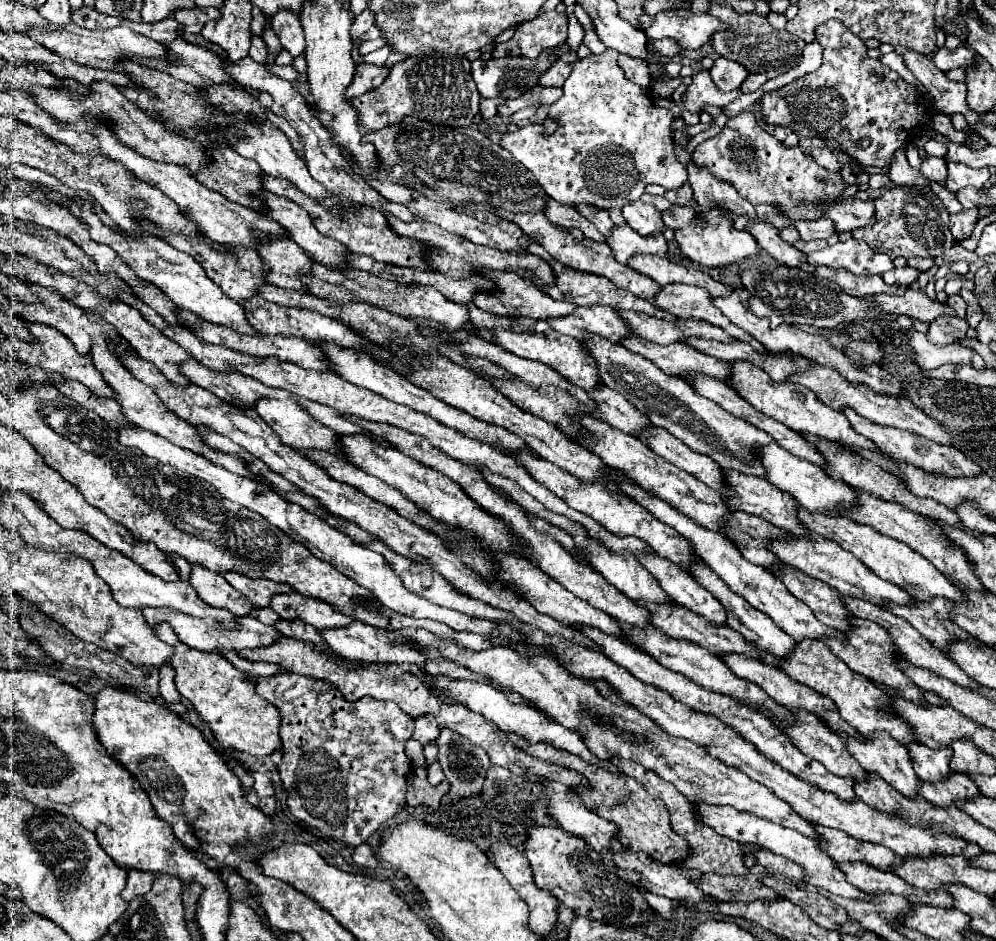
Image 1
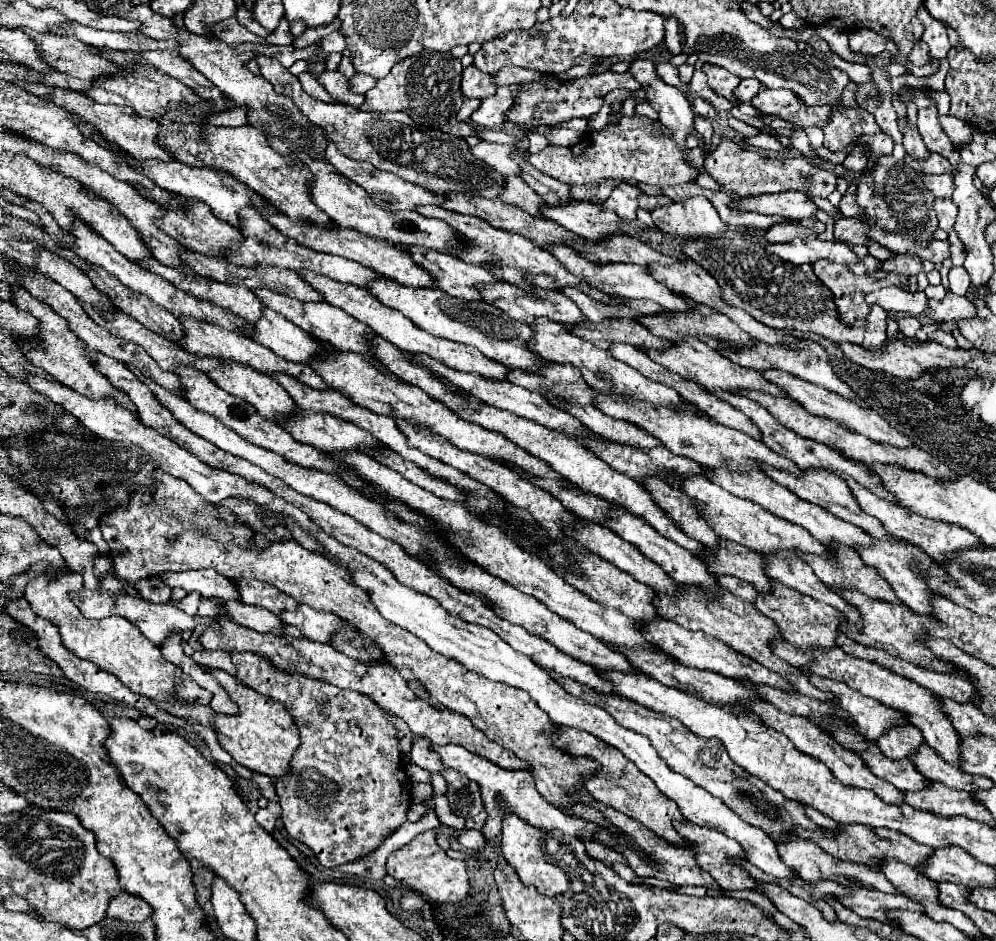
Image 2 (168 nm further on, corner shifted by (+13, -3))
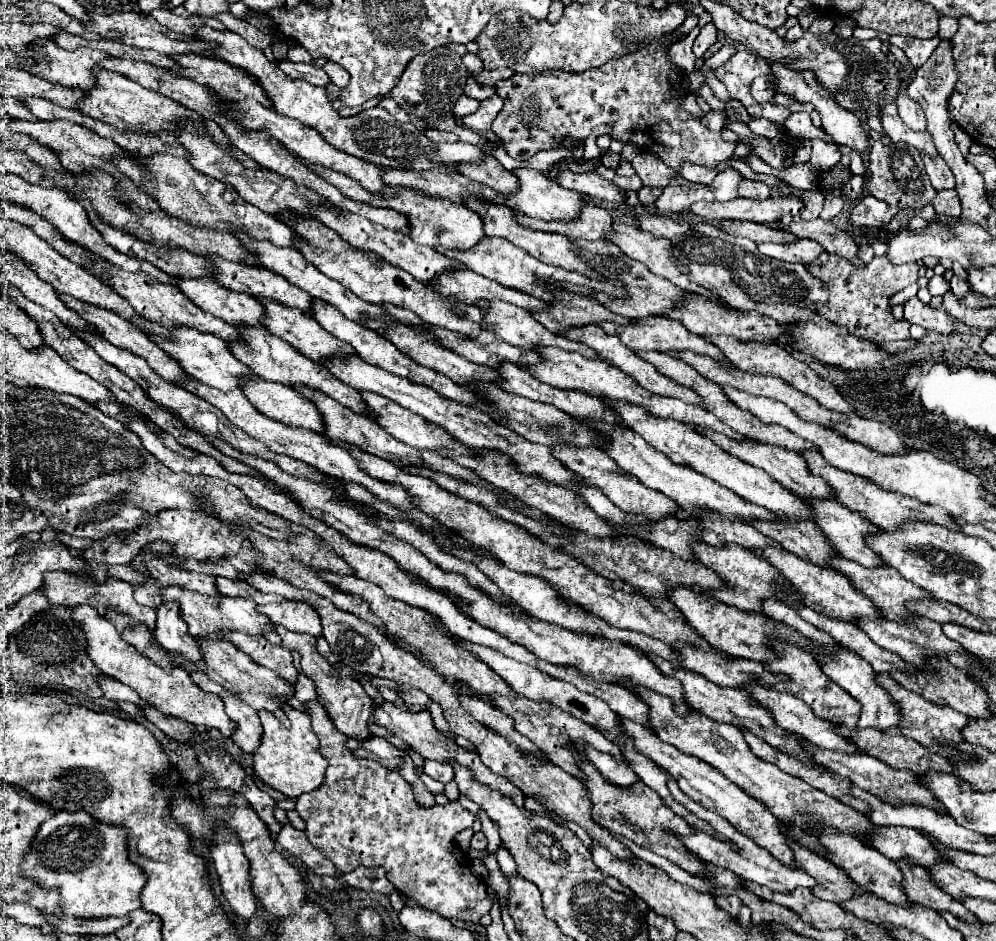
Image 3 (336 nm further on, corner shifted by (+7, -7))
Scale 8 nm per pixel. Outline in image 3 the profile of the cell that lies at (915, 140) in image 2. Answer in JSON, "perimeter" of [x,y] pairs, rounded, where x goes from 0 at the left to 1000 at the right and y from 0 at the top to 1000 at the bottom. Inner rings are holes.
{"perimeter":[[[904,98],[900,111],[902,111],[904,125],[906,125],[906,130],[908,130],[912,136],[916,136],[916,138],[920,138],[920,140],[928,140],[928,138],[930,138],[928,119],[926,119],[924,111],[920,111],[920,106],[916,106],[916,104],[912,102],[912,98]]]}

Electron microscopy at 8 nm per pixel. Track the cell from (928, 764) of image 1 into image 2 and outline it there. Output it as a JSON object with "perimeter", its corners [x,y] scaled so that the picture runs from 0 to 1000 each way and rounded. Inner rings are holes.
{"perimeter":[[[918,772],[894,774],[892,778],[888,778],[888,780],[882,784],[882,795],[886,795],[886,799],[888,799],[890,803],[894,803],[894,808],[912,806],[912,803],[916,803],[926,791],[928,791],[926,778],[922,778],[922,774],[918,774]]]}

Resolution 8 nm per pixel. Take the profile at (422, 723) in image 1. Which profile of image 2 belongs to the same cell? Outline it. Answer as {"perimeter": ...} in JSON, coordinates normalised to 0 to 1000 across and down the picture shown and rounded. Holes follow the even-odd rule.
{"perimeter":[[[423,783],[415,791],[412,806],[420,814],[428,816],[430,820],[442,820],[446,816],[446,812],[442,808],[442,801],[438,801],[438,797],[434,797],[434,791],[429,783]]]}

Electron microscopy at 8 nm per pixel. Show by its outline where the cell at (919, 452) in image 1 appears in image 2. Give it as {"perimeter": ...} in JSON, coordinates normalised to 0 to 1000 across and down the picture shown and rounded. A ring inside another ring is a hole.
{"perimeter":[[[777,393],[767,395],[767,402],[777,406],[777,408],[781,408],[783,412],[787,412],[793,423],[803,427],[811,438],[817,438],[817,442],[829,442],[833,446],[841,446],[841,451],[845,451],[847,455],[853,455],[853,459],[865,459],[865,463],[873,463],[873,468],[882,468],[886,472],[898,472],[898,476],[914,476],[914,474],[918,474],[916,465],[908,463],[900,455],[896,455],[882,438],[863,434],[857,427],[847,425],[845,421],[841,421],[841,419],[829,414],[829,412],[823,412],[819,408],[809,408],[807,404],[801,404],[799,400],[793,400],[789,395],[777,395]]]}

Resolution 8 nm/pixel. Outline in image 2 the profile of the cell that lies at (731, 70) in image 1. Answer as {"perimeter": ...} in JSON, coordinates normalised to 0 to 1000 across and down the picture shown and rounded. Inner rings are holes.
{"perimeter":[[[707,68],[705,74],[709,77],[711,81],[711,89],[713,94],[721,100],[721,102],[727,102],[731,106],[737,106],[741,111],[741,106],[735,102],[735,96],[741,91],[743,83],[733,79],[729,72],[723,72],[723,70],[717,70],[717,68]]]}

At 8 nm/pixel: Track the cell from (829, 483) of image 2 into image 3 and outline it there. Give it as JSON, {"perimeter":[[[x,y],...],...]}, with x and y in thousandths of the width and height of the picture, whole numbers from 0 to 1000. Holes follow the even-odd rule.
{"perimeter":[[[695,455],[695,457],[703,459],[703,461],[711,463],[711,465],[715,465],[715,470],[717,470],[719,474],[723,474],[723,476],[729,478],[731,482],[743,487],[745,491],[751,491],[751,493],[755,493],[755,495],[759,495],[759,497],[765,497],[771,506],[775,506],[775,508],[777,508],[779,512],[783,512],[787,519],[797,521],[801,527],[833,529],[833,531],[837,531],[837,525],[835,525],[833,516],[831,516],[827,510],[823,510],[821,506],[817,506],[817,504],[811,502],[809,491],[807,491],[807,487],[805,487],[801,480],[791,480],[789,476],[779,476],[779,474],[763,472],[763,470],[759,470],[759,468],[753,468],[753,465],[749,465],[749,468],[735,468],[733,463],[723,463],[723,459],[707,459],[707,455]]]}

